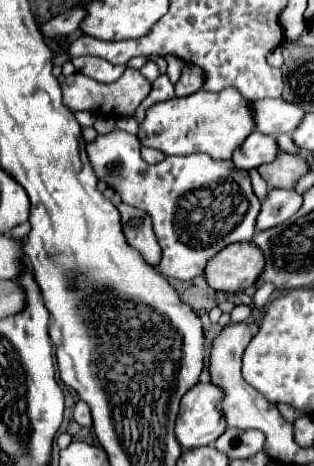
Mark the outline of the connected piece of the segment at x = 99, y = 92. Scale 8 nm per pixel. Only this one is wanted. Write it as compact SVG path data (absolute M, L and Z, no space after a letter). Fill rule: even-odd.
M127 68L125 74L113 84L101 84L77 72L65 78L65 82L61 84L61 90L63 90L63 102L71 112L89 110L103 118L121 118L121 116L133 116L137 106L149 96L149 80L139 70L133 70L133 68Z

